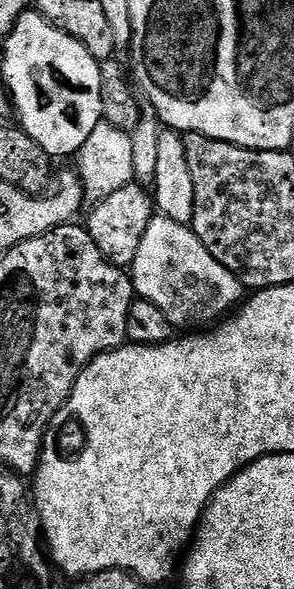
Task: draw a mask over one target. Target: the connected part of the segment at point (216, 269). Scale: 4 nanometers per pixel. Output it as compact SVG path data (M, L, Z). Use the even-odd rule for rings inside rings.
M153 216L150 220L146 236L142 236L142 244L138 244L138 256L132 261L130 277L133 291L150 304L158 304L173 328L207 327L204 326L207 322L215 323L241 301L240 282L206 252L206 244L198 240L192 227L163 216Z

